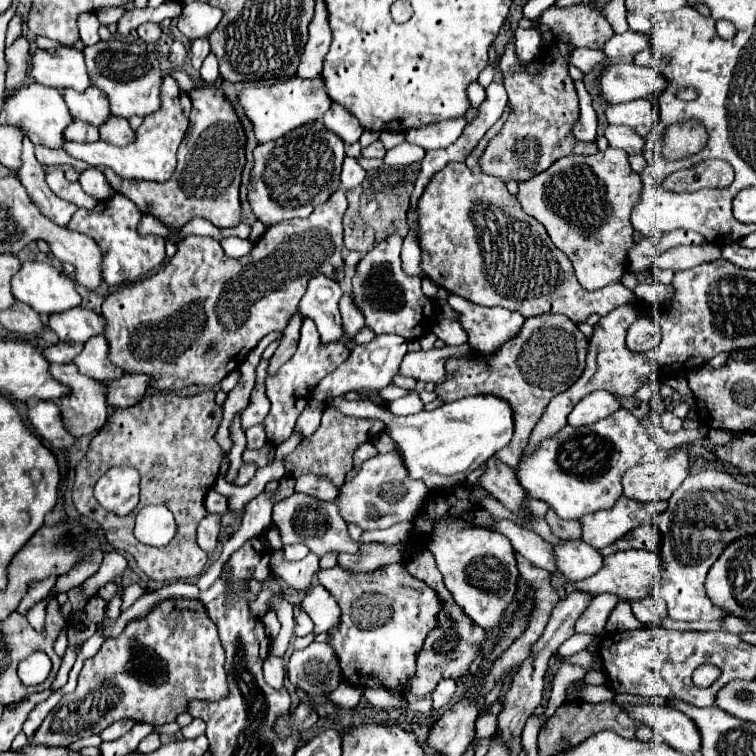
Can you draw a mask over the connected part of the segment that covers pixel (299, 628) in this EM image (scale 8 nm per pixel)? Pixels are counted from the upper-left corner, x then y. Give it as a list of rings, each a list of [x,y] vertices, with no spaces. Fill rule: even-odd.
[[[295,610],[295,620],[297,620],[297,624],[295,624],[295,634],[297,636],[307,636],[309,632],[313,632],[313,622],[305,612]]]

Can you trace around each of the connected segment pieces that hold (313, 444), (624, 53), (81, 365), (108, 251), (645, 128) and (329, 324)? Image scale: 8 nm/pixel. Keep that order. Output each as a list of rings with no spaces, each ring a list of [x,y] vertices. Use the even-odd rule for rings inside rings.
[[[325,408],[323,418],[321,418],[321,426],[317,428],[317,432],[311,434],[309,438],[305,438],[295,448],[295,452],[291,452],[283,458],[285,470],[289,476],[303,476],[305,472],[329,476],[331,482],[339,488],[343,478],[347,476],[347,472],[353,468],[353,452],[357,450],[359,444],[371,440],[369,430],[377,430],[377,428],[383,428],[383,424],[375,422],[375,420],[361,420],[361,418],[345,416],[337,408]]]
[[[627,30],[625,34],[613,34],[609,42],[605,42],[603,52],[609,60],[621,60],[621,58],[633,58],[639,50],[647,48],[649,38],[645,34]]]
[[[97,336],[97,338],[89,338],[89,342],[83,344],[81,354],[77,354],[77,358],[73,358],[73,364],[77,366],[77,370],[81,370],[81,374],[93,378],[93,380],[113,380],[113,378],[121,378],[123,372],[117,370],[117,366],[111,364],[111,360],[107,358],[107,340],[105,336]]]
[[[115,194],[113,198],[99,202],[93,210],[79,208],[67,226],[75,232],[89,234],[99,244],[101,254],[103,254],[103,262],[101,262],[103,274],[101,276],[109,286],[131,284],[139,276],[157,268],[165,260],[165,240],[155,238],[155,236],[139,238],[139,234],[137,234],[139,218],[141,218],[141,210],[137,210],[137,206],[133,202],[129,202],[129,198],[125,198],[123,194]]]
[[[631,100],[625,104],[613,104],[605,110],[609,124],[627,124],[631,126],[639,136],[647,136],[653,122],[655,122],[655,110],[651,100]]]
[[[317,274],[309,280],[307,294],[299,302],[297,312],[303,318],[313,318],[323,342],[335,342],[343,336],[341,314],[339,314],[341,296],[343,290],[335,280]]]

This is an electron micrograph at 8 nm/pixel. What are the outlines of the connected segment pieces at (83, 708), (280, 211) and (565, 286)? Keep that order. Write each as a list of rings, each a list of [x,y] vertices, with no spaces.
[[[167,600],[159,604],[155,610],[151,610],[145,618],[129,622],[117,638],[109,638],[101,646],[101,650],[83,664],[77,688],[47,714],[41,728],[33,734],[31,742],[67,748],[69,744],[81,738],[81,730],[83,738],[87,738],[93,734],[101,734],[109,724],[123,718],[149,722],[153,726],[175,722],[179,714],[187,712],[191,700],[221,700],[227,696],[223,664],[225,652],[219,642],[215,624],[205,614],[205,606],[199,600]]]
[[[317,120],[299,126],[273,142],[259,144],[253,150],[253,158],[247,200],[253,214],[265,226],[271,226],[291,218],[305,218],[315,210],[315,206],[329,200],[341,184],[339,174],[345,158],[345,142]]]
[[[449,162],[449,166],[433,176],[419,200],[419,224],[421,270],[425,276],[429,276],[449,294],[457,294],[473,304],[517,310],[525,318],[539,316],[543,312],[559,312],[579,324],[585,322],[589,314],[607,316],[617,306],[635,300],[635,294],[621,282],[613,282],[607,288],[593,292],[581,288],[569,258],[551,242],[545,228],[521,210],[517,198],[505,188],[505,182],[483,172],[473,174],[463,162]]]

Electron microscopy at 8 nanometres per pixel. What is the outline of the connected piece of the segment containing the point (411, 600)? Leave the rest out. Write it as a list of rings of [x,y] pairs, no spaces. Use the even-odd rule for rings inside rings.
[[[389,564],[379,568],[377,572],[373,570],[367,574],[353,574],[351,570],[335,566],[331,570],[319,570],[317,578],[337,598],[337,604],[343,612],[339,624],[329,632],[329,644],[341,660],[345,678],[353,686],[385,686],[387,690],[407,690],[407,678],[415,672],[415,658],[423,648],[429,630],[437,626],[437,614],[441,612],[441,600],[437,598],[437,592],[425,582],[413,578],[403,564]]]

